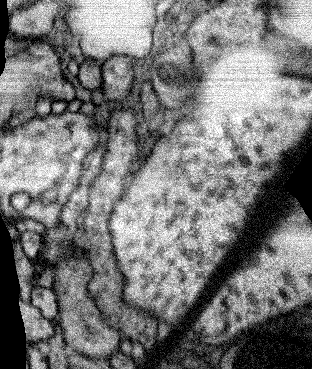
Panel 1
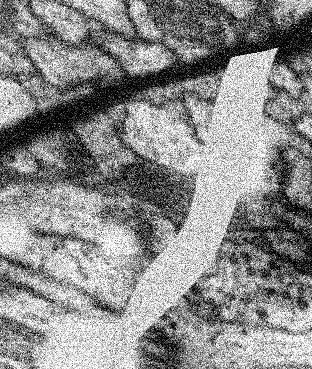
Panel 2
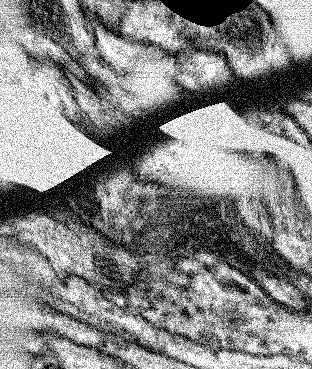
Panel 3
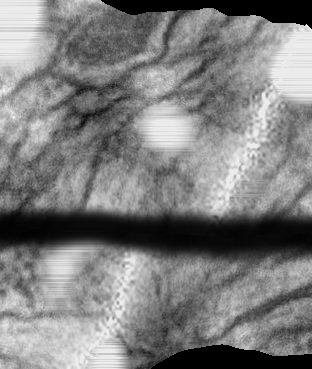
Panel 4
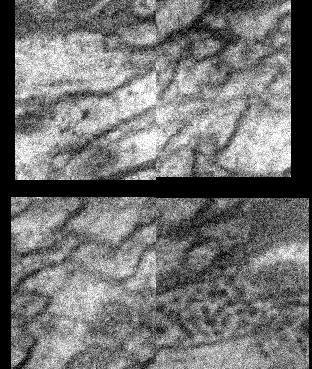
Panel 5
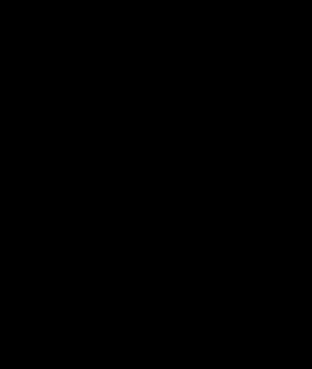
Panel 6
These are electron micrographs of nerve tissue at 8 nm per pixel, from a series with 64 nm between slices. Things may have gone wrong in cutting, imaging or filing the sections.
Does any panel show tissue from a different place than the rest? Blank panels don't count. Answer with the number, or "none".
1

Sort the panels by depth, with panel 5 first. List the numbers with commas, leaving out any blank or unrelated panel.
5, 4, 2, 3

